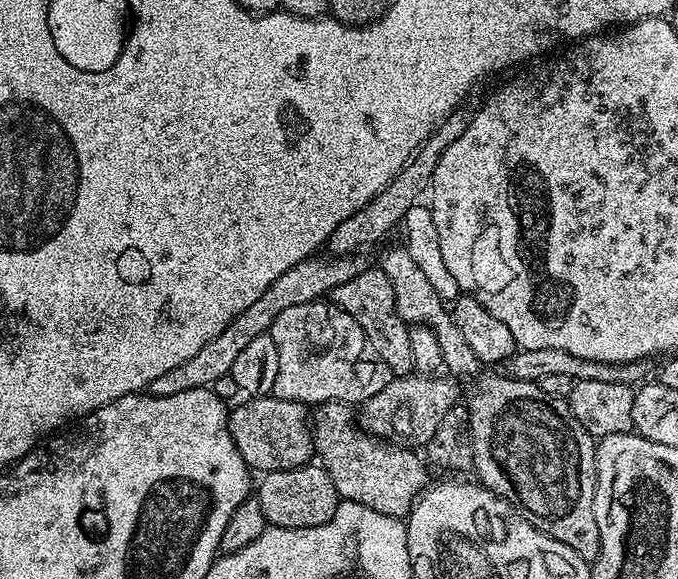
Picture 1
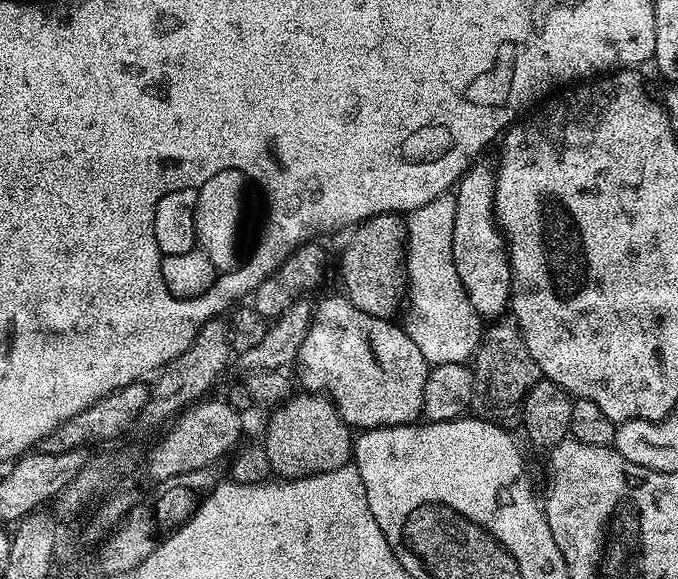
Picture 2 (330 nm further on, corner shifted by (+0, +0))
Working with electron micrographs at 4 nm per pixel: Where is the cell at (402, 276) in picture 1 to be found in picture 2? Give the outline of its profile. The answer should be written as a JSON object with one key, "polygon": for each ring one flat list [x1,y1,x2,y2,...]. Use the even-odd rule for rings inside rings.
{"polygon":[[387,212,386,214,378,214,371,216,362,224,355,225,351,229,352,237,348,240,348,245,344,248,344,253,340,256,340,280,344,283,342,288,343,295,347,296,350,302,354,302,354,306,358,306,358,310,366,310,366,314,374,314,375,316,382,316,385,318,395,317,395,312,399,313,402,308,402,297,406,292,406,273,404,271,404,253,406,251,406,224,399,215]]}

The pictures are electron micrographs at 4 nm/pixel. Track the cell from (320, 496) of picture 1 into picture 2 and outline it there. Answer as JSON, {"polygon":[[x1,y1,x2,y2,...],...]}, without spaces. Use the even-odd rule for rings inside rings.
{"polygon":[[307,390,301,393,301,396,297,394,288,396,283,403,271,409,272,417,268,420,268,433,262,437,266,458,270,458,273,473,286,480,297,480,300,476,313,476,330,470,338,470,353,459,354,432,340,417,340,411,336,409,335,404,323,394,313,394]]}

